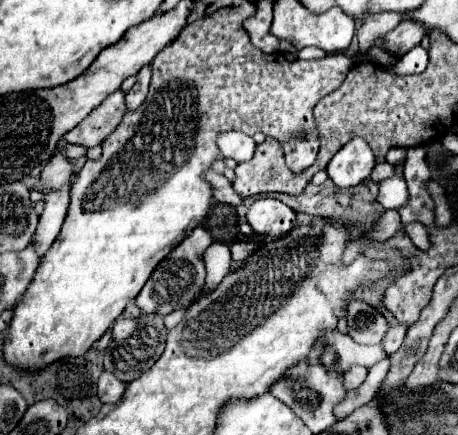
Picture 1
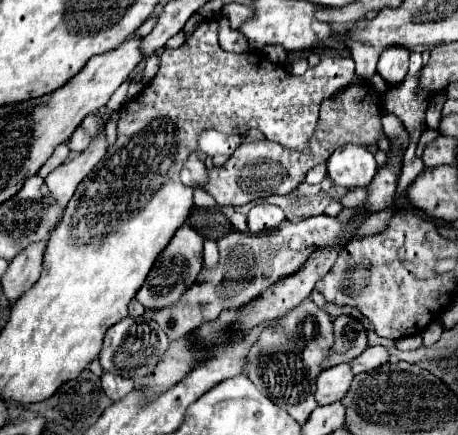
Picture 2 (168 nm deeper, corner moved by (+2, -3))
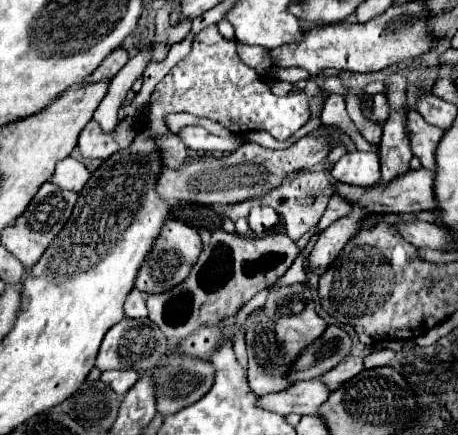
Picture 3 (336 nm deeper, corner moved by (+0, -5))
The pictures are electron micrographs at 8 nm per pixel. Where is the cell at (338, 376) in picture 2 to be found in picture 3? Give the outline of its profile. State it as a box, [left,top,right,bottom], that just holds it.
[258,379,330,415]

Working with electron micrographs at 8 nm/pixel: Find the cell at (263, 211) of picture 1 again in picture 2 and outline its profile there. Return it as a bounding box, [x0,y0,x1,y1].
[248,203,286,233]

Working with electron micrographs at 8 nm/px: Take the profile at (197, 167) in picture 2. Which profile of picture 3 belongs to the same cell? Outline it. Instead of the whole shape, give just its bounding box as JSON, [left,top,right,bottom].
[160,133,188,169]

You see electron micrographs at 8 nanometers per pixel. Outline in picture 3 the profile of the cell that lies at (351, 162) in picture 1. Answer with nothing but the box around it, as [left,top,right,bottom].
[330,151,380,187]

